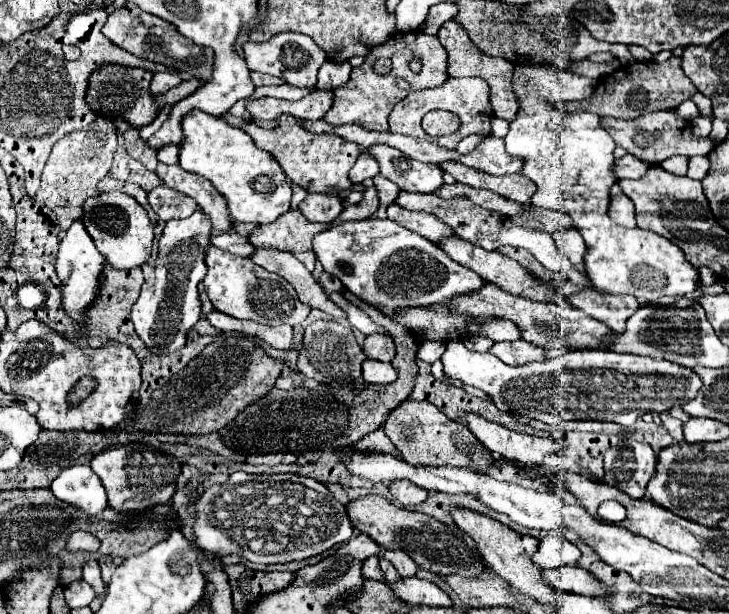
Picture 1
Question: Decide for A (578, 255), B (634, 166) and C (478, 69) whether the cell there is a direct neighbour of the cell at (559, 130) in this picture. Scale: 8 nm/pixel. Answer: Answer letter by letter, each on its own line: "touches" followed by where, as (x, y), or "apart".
A: touches (584, 241)
B: touches (614, 172)
C: touches (517, 98)

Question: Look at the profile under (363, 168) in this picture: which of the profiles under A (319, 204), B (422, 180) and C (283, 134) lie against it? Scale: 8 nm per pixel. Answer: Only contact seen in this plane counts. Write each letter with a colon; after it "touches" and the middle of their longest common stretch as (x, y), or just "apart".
A: apart
B: touches (374, 159)
C: touches (351, 167)

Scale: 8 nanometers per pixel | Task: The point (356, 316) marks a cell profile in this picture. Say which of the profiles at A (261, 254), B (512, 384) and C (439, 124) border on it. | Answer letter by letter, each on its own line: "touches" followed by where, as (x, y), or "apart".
A: touches (337, 305)
B: apart
C: apart

